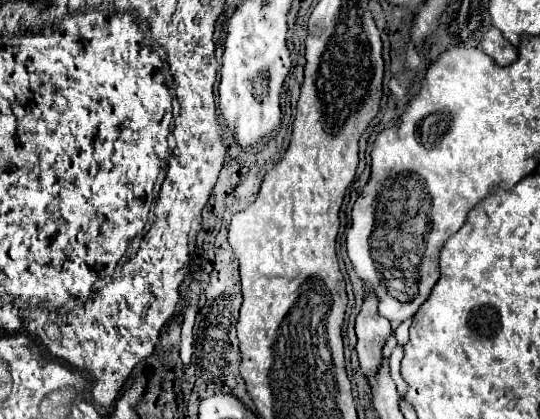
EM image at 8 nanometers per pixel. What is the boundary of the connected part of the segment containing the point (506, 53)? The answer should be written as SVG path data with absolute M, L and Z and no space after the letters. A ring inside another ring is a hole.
M489 28L489 30L483 34L481 48L483 48L483 52L489 54L499 66L511 64L511 62L517 58L517 48L513 48L513 46L503 38L501 30L497 30L497 28Z

